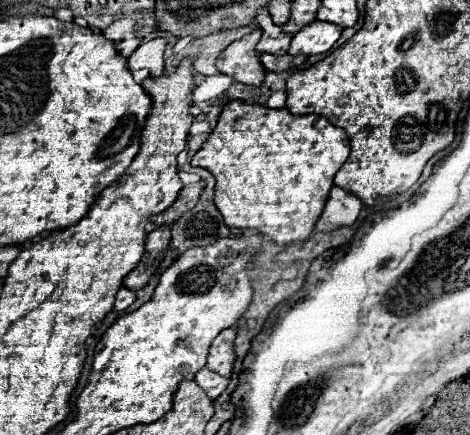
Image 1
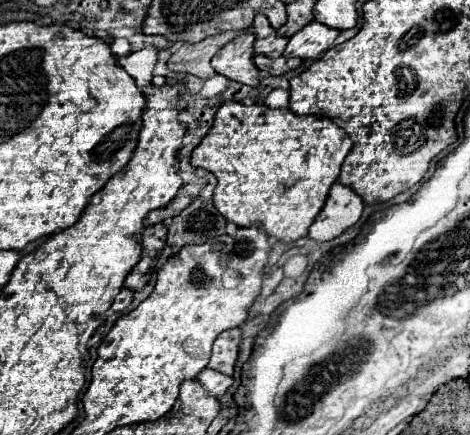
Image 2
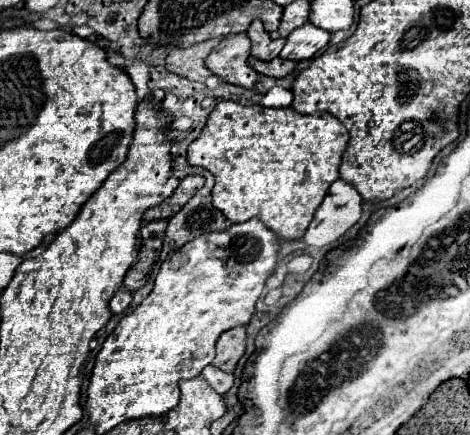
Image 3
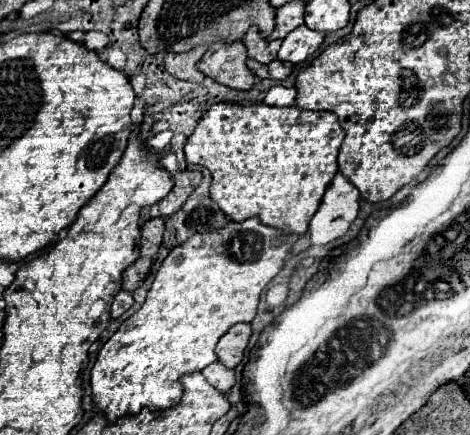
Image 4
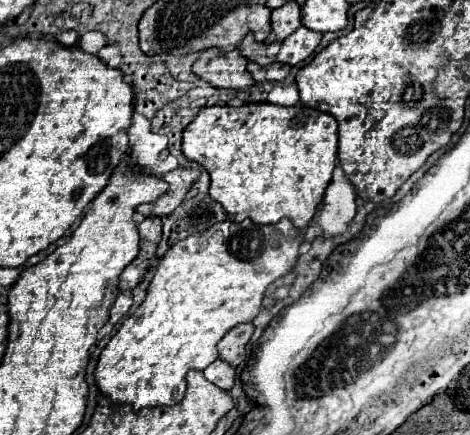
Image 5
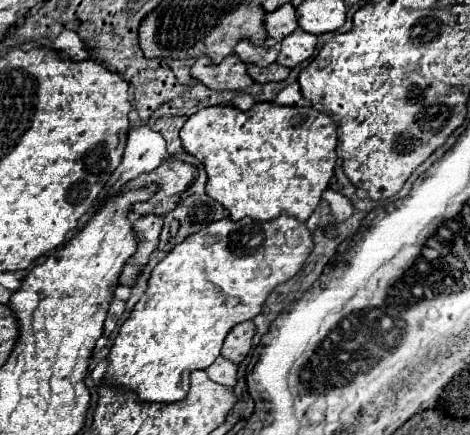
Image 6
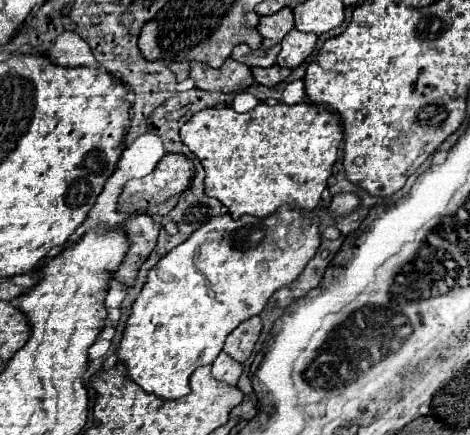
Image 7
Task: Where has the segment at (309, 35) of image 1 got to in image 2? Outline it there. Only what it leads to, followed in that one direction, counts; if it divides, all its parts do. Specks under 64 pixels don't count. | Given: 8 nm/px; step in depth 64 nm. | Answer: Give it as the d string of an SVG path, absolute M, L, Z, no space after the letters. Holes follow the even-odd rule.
M318 22L306 24L302 30L298 30L290 40L282 56L298 56L298 58L318 58L324 54L332 42L336 40L340 32L334 28L328 28Z

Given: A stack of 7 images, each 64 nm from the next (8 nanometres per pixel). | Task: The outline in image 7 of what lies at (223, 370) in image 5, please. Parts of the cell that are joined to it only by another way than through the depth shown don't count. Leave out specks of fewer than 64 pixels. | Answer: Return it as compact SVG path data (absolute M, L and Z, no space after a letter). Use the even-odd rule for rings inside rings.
M220 352L220 356L216 358L216 362L212 364L212 376L216 376L216 380L226 382L226 384L236 384L240 380L242 374L242 364L232 360L226 352Z

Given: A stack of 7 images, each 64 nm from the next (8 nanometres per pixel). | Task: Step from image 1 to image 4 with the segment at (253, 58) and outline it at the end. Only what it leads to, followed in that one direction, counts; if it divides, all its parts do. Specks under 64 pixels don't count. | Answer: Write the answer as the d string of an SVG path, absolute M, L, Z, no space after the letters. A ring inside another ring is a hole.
M214 42L208 46L196 68L200 68L204 76L212 78L218 84L234 90L250 90L254 86L254 76L248 70L246 60L248 56L242 42Z

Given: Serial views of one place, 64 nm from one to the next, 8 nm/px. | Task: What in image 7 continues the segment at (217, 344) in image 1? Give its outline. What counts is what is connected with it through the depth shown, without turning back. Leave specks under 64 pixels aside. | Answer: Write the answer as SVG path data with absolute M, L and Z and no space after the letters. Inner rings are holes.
M252 316L246 322L242 322L238 328L234 328L224 344L224 352L232 356L238 362L246 362L254 350L254 344L262 332L260 316Z

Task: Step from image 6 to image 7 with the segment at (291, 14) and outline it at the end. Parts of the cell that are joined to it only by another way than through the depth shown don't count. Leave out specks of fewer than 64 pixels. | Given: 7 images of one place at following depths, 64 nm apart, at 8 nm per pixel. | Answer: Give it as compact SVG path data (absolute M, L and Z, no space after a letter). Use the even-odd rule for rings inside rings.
M282 8L272 16L262 16L258 30L266 38L261 46L262 50L270 48L273 44L280 44L282 38L294 28L294 16L290 8Z

